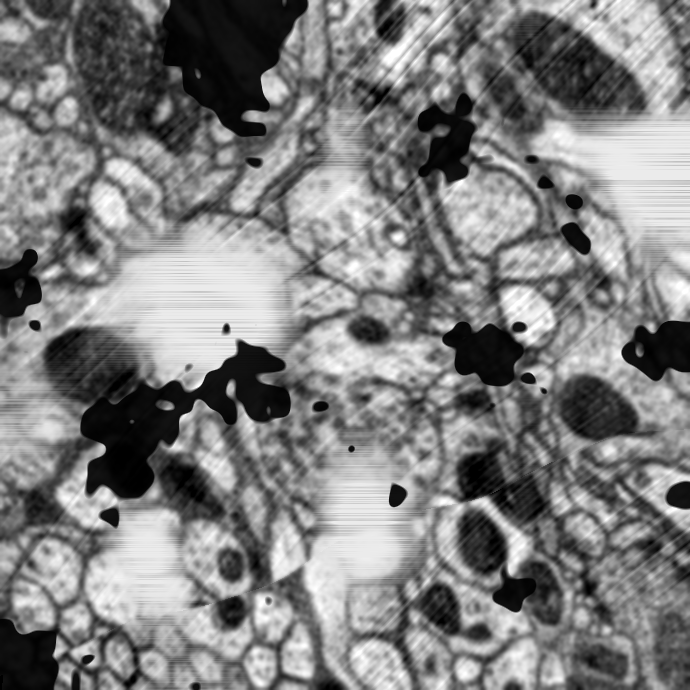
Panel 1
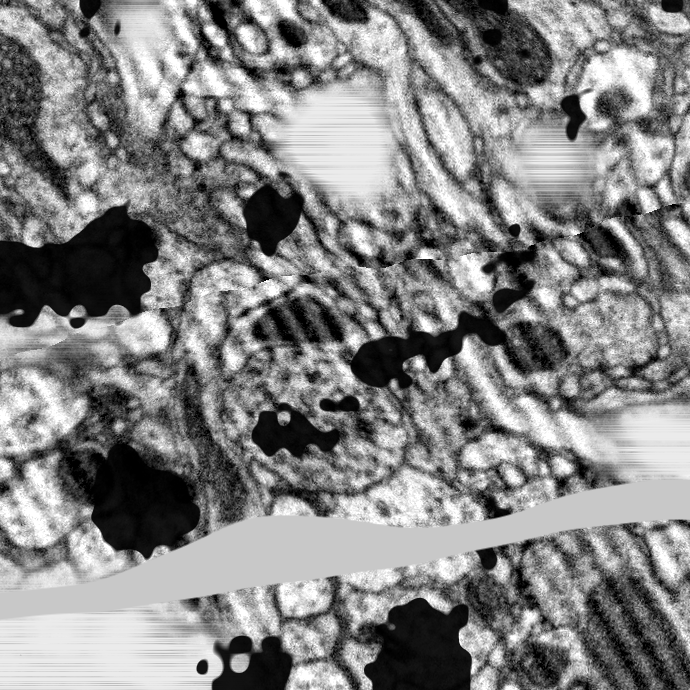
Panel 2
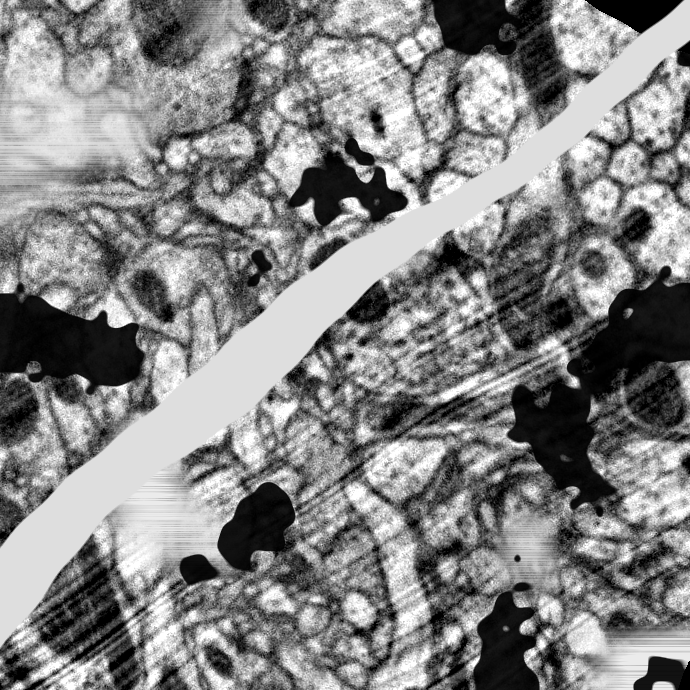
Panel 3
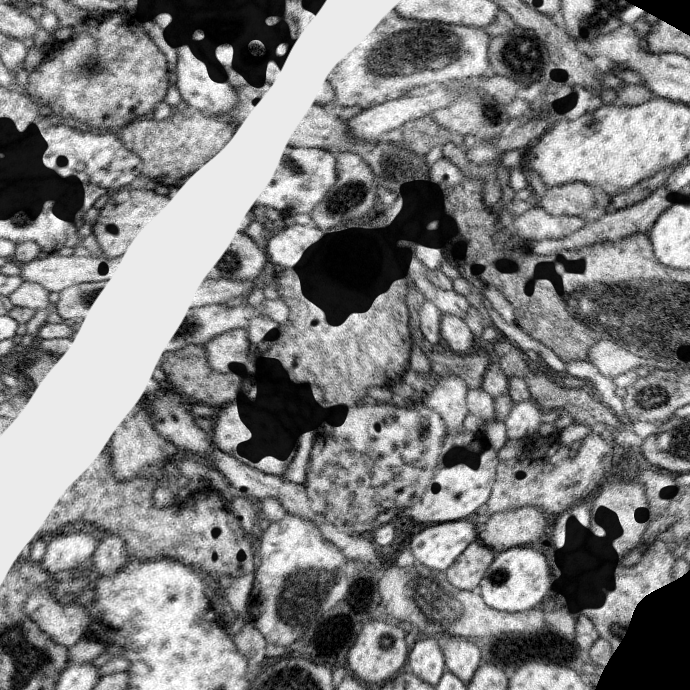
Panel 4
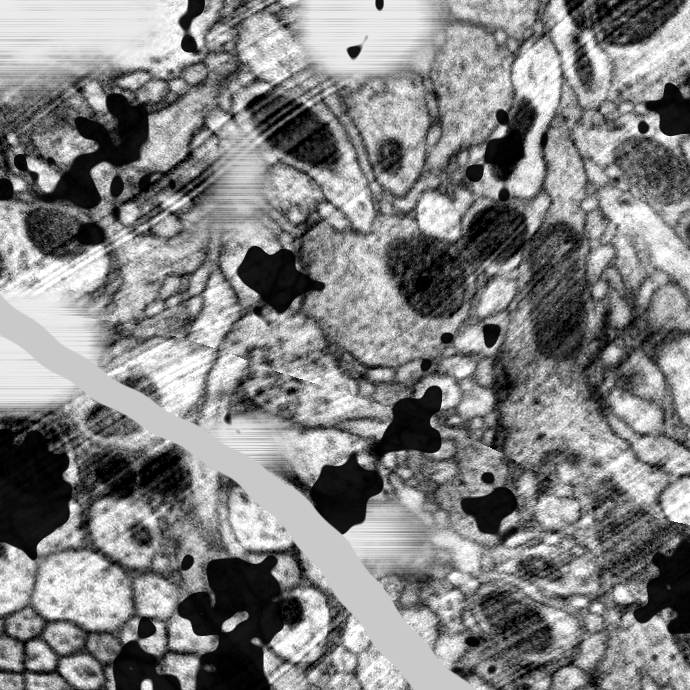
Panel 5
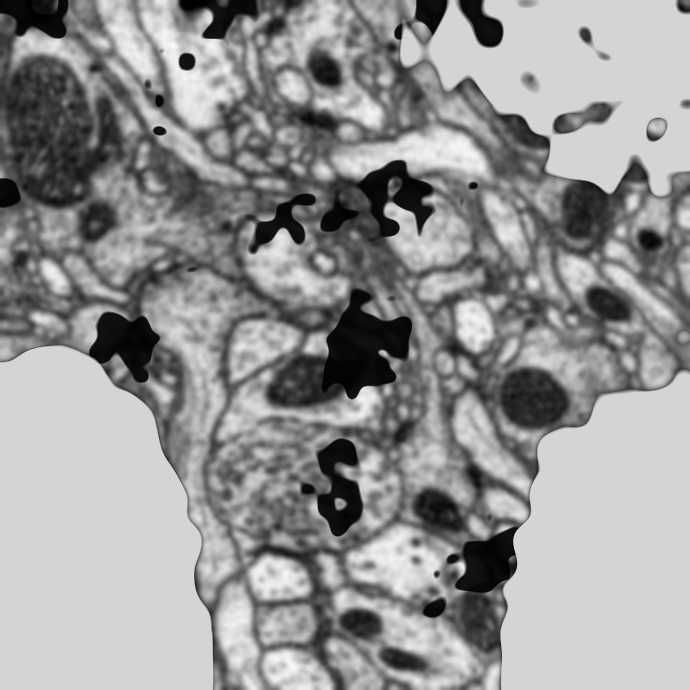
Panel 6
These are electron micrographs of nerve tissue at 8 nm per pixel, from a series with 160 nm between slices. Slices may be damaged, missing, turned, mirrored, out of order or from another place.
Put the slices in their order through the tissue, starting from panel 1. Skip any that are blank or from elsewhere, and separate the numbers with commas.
1, 6, 2, 3, 4, 5

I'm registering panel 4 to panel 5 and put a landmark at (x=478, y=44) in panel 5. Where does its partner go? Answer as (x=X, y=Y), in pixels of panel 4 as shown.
(x=144, y=130)

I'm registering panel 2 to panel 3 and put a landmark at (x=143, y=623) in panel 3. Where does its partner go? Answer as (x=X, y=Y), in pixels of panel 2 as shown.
(x=399, y=37)

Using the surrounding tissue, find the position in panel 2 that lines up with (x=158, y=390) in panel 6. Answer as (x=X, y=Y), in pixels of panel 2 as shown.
(x=163, y=329)

